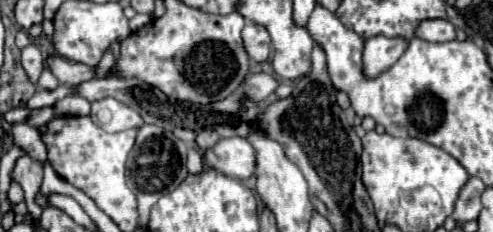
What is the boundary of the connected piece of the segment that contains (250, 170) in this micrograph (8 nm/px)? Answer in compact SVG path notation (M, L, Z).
M222 137L212 149L204 151L206 169L216 169L228 177L248 179L254 175L256 159L252 145L242 137Z

